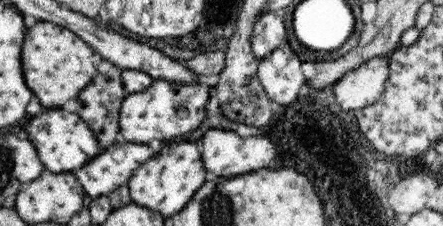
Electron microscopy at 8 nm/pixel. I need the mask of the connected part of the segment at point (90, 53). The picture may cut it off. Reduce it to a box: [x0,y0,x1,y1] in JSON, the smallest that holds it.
[22,22,98,106]

